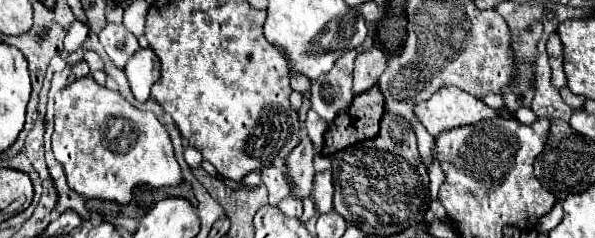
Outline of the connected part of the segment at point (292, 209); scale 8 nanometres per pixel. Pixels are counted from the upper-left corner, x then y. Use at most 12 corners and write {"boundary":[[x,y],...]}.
{"boundary":[[292,196],[278,204],[286,216],[300,218],[302,202]]}

